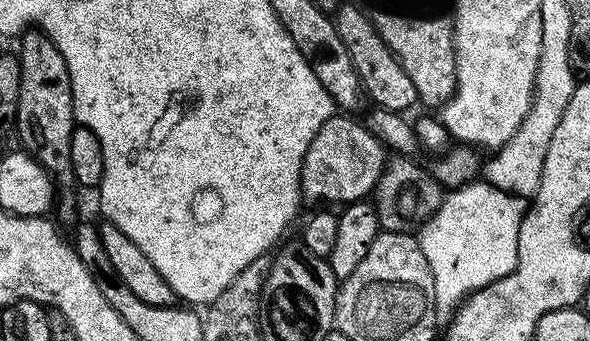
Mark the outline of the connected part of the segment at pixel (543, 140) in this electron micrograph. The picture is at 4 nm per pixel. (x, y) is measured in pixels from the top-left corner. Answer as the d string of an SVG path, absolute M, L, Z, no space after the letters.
M566 101L543 102L539 106L539 114L532 113L523 119L519 131L511 139L498 147L495 159L484 165L481 170L482 177L490 186L501 188L519 198L532 199L541 184L541 172L545 164L545 152L549 152L549 140L553 140L553 132L557 132L559 117L565 112Z

